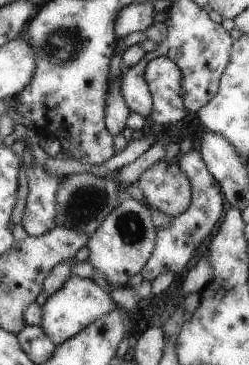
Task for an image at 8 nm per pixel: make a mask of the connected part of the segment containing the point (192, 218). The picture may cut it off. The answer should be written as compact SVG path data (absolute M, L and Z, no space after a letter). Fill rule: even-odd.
M192 149L188 153L181 153L178 157L178 163L181 171L187 175L187 179L191 183L191 203L167 227L157 227L155 249L140 271L143 281L152 281L167 270L171 271L176 279L183 277L183 273L189 267L189 261L193 259L195 249L211 235L213 227L219 223L219 219L225 213L223 211L225 209L225 203L223 203L225 196L222 189L219 187L217 179L211 175L211 171L198 151Z

